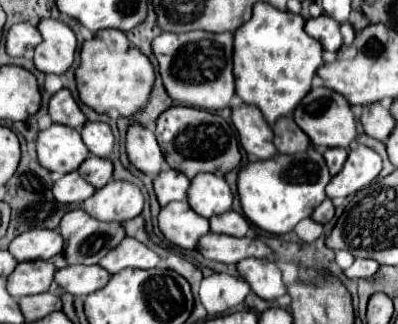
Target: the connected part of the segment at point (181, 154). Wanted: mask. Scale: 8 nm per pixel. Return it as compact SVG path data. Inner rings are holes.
M172 106L160 114L156 122L156 140L166 156L166 162L186 174L190 180L200 172L228 174L240 164L238 138L232 124L228 124L220 114L188 106Z

